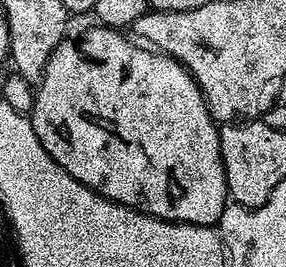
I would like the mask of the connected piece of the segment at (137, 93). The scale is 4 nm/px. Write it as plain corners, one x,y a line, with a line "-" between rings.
94,27
89,29
76,44
64,42
51,51
51,57
45,66
43,77
40,78
37,87
34,89
35,101
31,107
29,119
41,146
45,146
48,154
66,172
73,174
73,178
77,178
77,182
89,186
94,192
105,197
106,200
115,200
127,208
135,208
139,212
156,216
162,220
173,220
177,224
218,225
223,209
229,203
223,159
219,153
219,128
211,116
211,111
207,108
207,103
197,86
197,82
189,75
184,64
178,64
172,56
167,56
164,52
152,50
150,47
136,42
120,29

